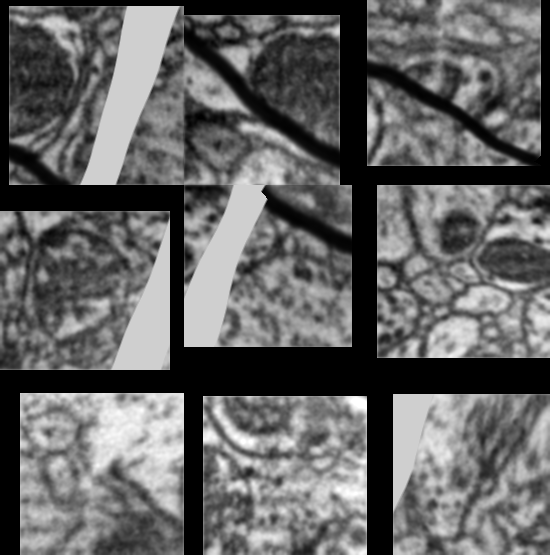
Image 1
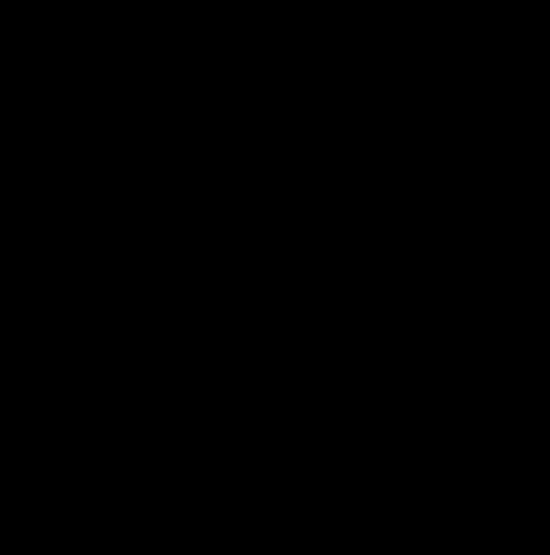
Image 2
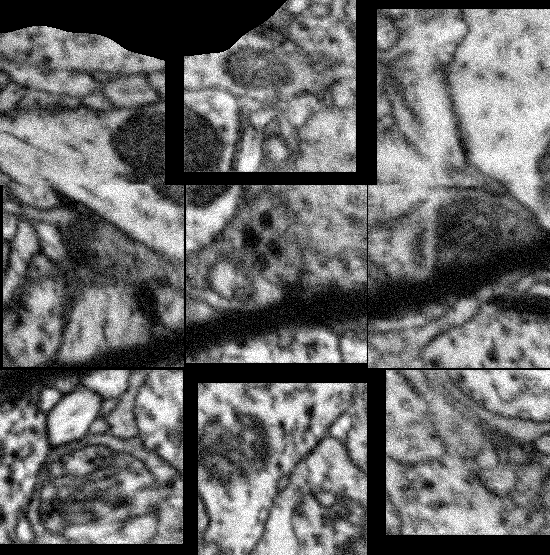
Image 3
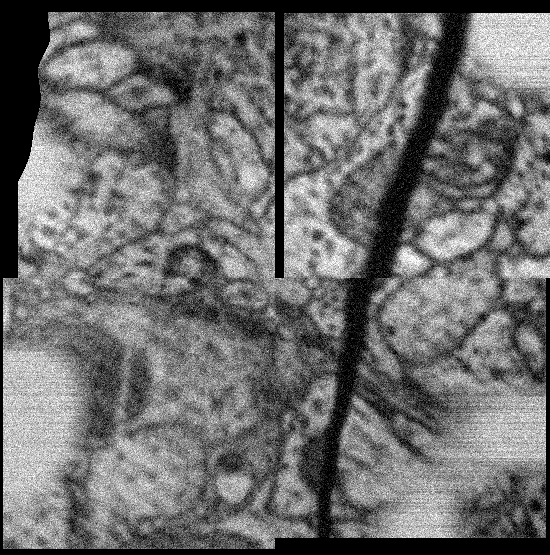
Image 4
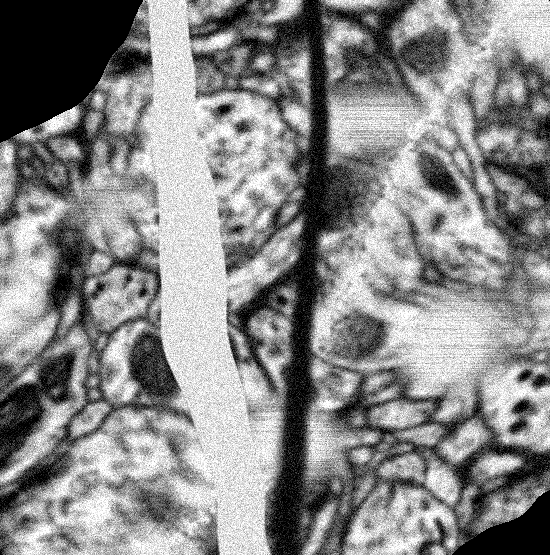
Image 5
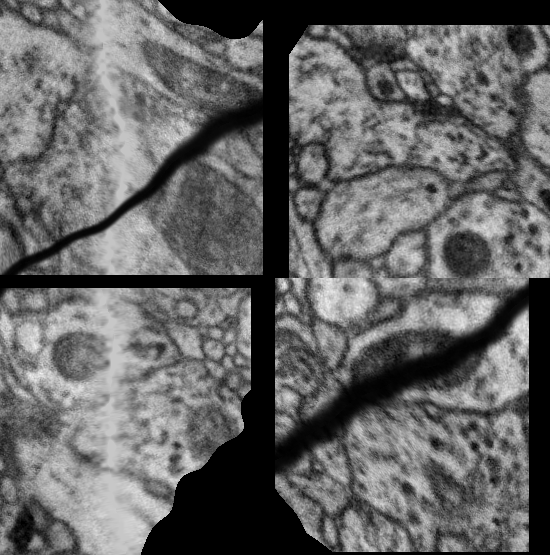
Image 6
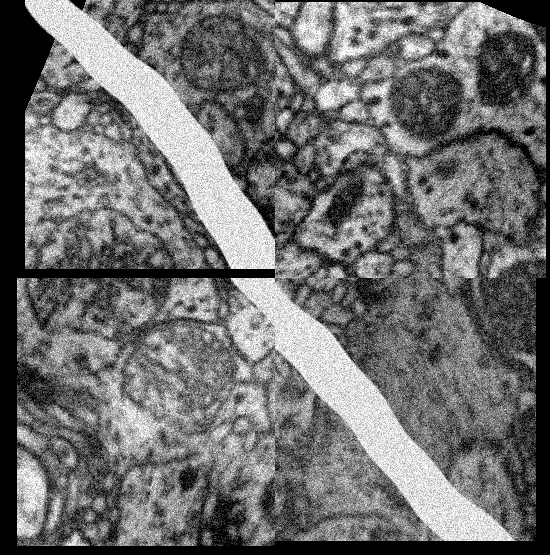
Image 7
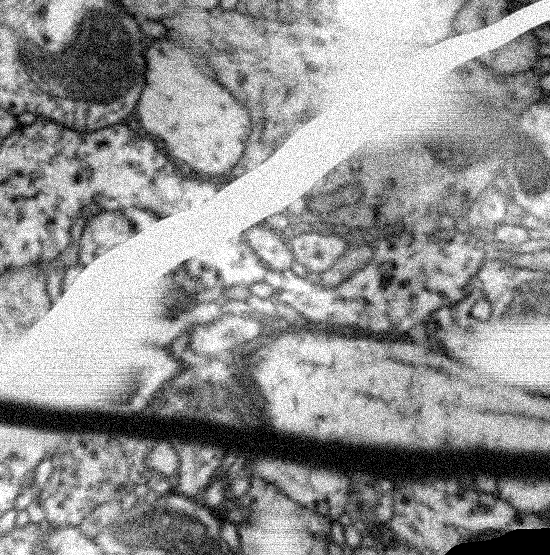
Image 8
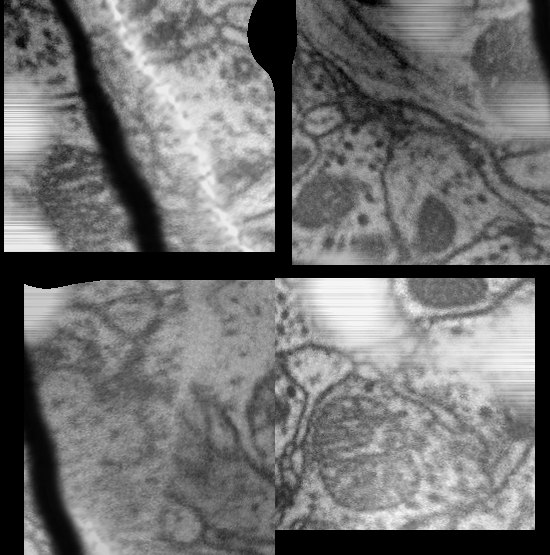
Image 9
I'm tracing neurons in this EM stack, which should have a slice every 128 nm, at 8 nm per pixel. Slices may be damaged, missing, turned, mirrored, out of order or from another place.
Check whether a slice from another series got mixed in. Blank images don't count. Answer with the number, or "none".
5

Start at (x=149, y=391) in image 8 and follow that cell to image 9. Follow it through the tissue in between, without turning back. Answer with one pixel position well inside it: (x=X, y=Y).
(x=315, y=371)

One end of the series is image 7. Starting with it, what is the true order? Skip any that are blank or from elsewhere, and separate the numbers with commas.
7, 9, 1, 3, 4, 6, 8

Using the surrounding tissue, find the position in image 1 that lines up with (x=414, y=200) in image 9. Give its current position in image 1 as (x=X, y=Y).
(x=440, y=194)

